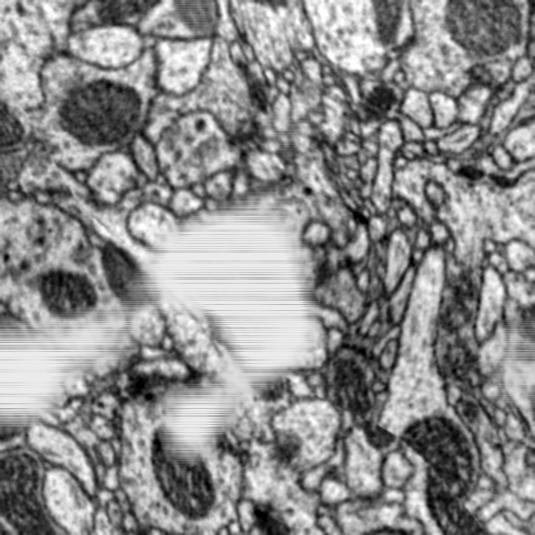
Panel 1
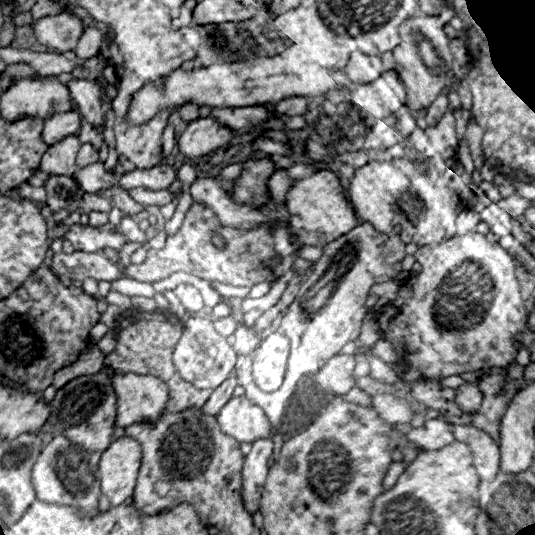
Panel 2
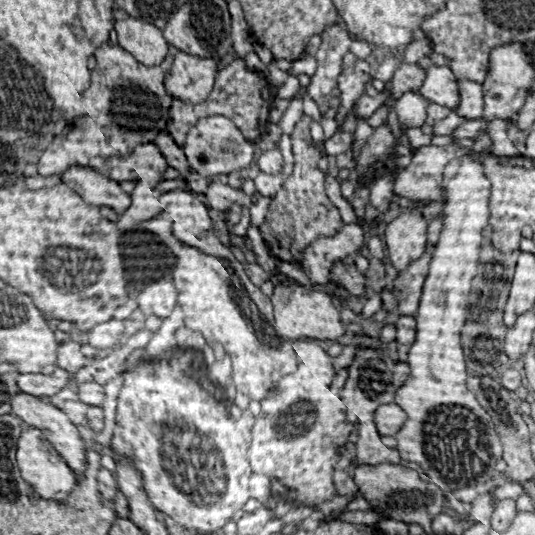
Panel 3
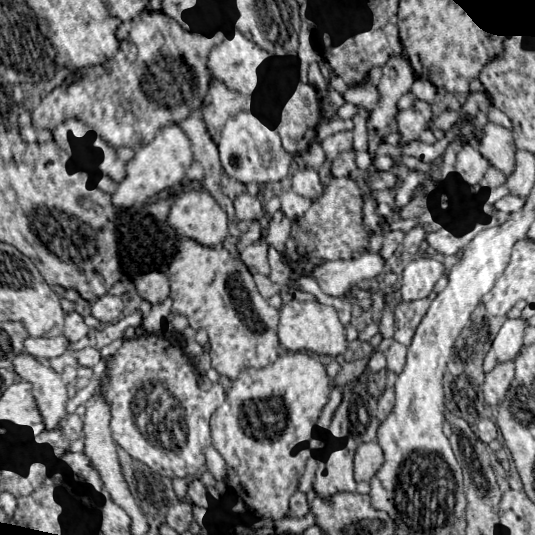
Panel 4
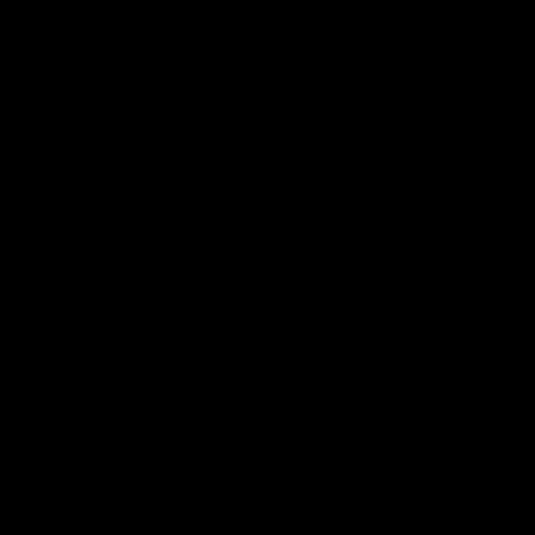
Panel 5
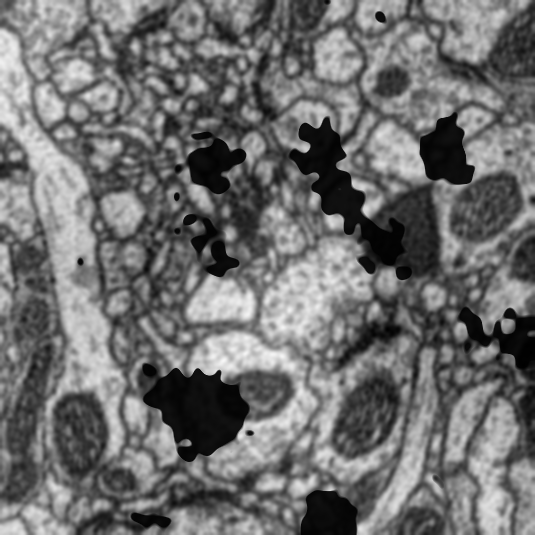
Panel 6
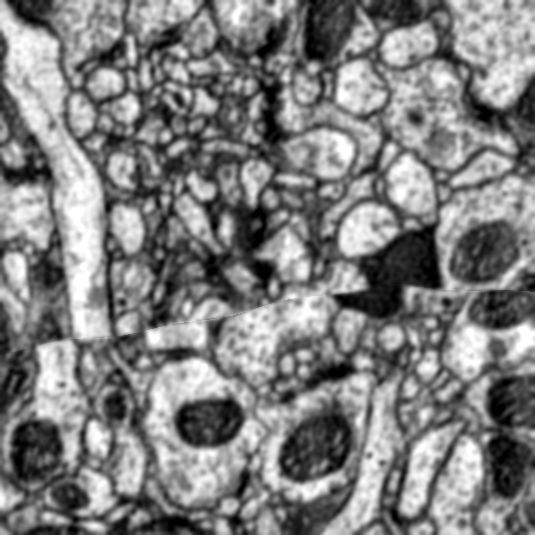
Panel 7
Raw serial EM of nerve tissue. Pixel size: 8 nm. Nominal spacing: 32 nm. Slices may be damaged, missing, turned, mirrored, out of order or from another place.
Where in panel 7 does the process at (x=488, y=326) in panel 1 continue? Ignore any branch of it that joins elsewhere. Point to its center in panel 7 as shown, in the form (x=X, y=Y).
(x=14, y=265)

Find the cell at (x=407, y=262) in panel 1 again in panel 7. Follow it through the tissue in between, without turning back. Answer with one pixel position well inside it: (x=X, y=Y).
(x=125, y=225)

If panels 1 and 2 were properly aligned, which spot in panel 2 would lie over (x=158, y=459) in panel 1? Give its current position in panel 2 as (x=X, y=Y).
(x=462, y=327)

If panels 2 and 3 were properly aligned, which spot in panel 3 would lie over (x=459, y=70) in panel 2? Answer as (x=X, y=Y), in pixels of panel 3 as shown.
(x=374, y=521)

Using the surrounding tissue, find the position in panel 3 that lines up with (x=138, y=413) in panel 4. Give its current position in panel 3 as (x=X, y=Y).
(x=173, y=469)

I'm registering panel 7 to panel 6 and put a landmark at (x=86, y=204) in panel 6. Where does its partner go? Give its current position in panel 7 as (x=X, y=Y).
(x=100, y=218)

